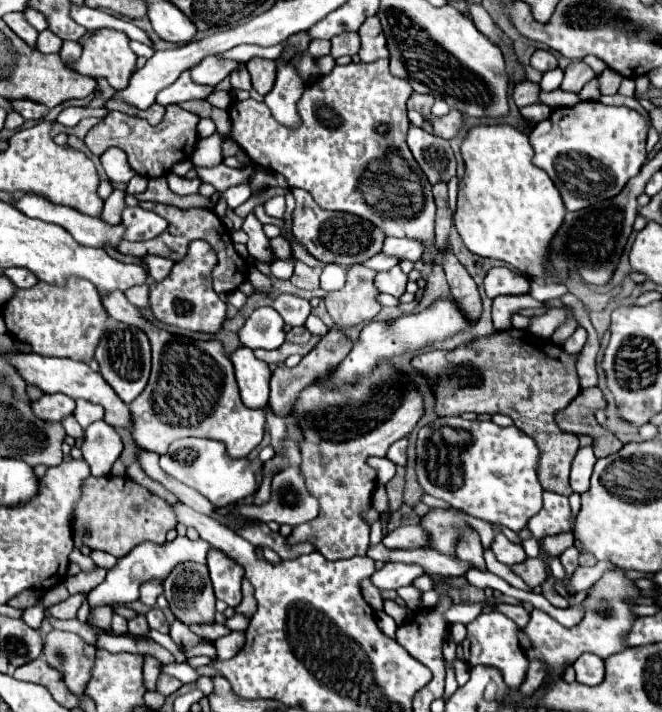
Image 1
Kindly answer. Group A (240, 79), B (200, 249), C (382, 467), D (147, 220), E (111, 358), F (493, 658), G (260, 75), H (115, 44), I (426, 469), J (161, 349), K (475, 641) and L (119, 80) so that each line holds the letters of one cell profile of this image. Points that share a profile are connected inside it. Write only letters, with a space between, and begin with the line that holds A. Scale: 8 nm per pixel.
A
B
C
D
E
F K
G
H L
I
J

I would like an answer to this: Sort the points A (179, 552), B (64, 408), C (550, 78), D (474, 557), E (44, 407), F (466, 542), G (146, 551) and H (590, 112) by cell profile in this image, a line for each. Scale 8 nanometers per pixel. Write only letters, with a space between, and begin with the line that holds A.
A G
B E
C
D F
H

